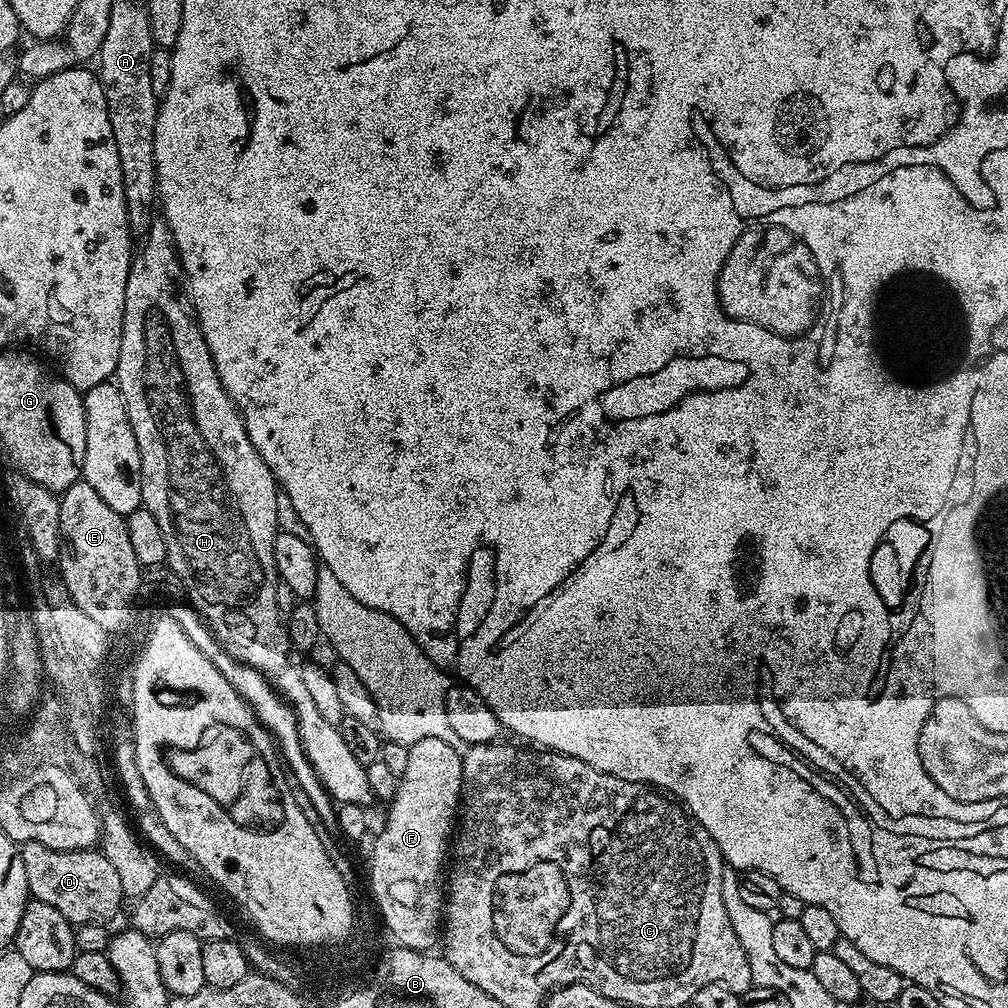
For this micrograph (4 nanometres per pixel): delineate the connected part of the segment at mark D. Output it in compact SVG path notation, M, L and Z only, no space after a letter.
M38 842L21 844L18 855L26 866L28 891L33 897L58 910L73 926L84 923L104 924L116 916L120 900L125 899L122 882L118 882L118 870L111 859L100 850L63 852L42 846Z

